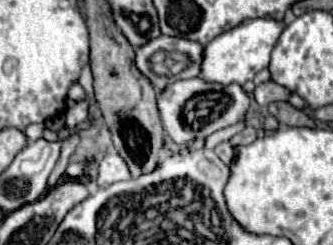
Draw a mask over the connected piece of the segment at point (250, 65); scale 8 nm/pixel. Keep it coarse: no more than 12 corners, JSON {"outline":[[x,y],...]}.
{"outline":[[247,20],[203,46],[205,82],[245,84],[267,68],[285,22]]}

